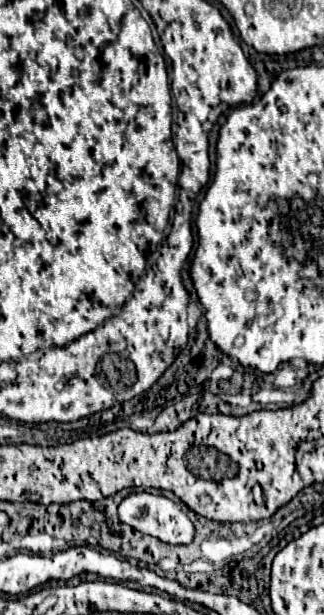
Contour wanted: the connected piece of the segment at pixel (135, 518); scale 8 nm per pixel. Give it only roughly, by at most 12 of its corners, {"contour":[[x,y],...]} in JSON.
{"contour":[[147,492],[117,506],[119,520],[165,544],[189,544],[191,520]]}

